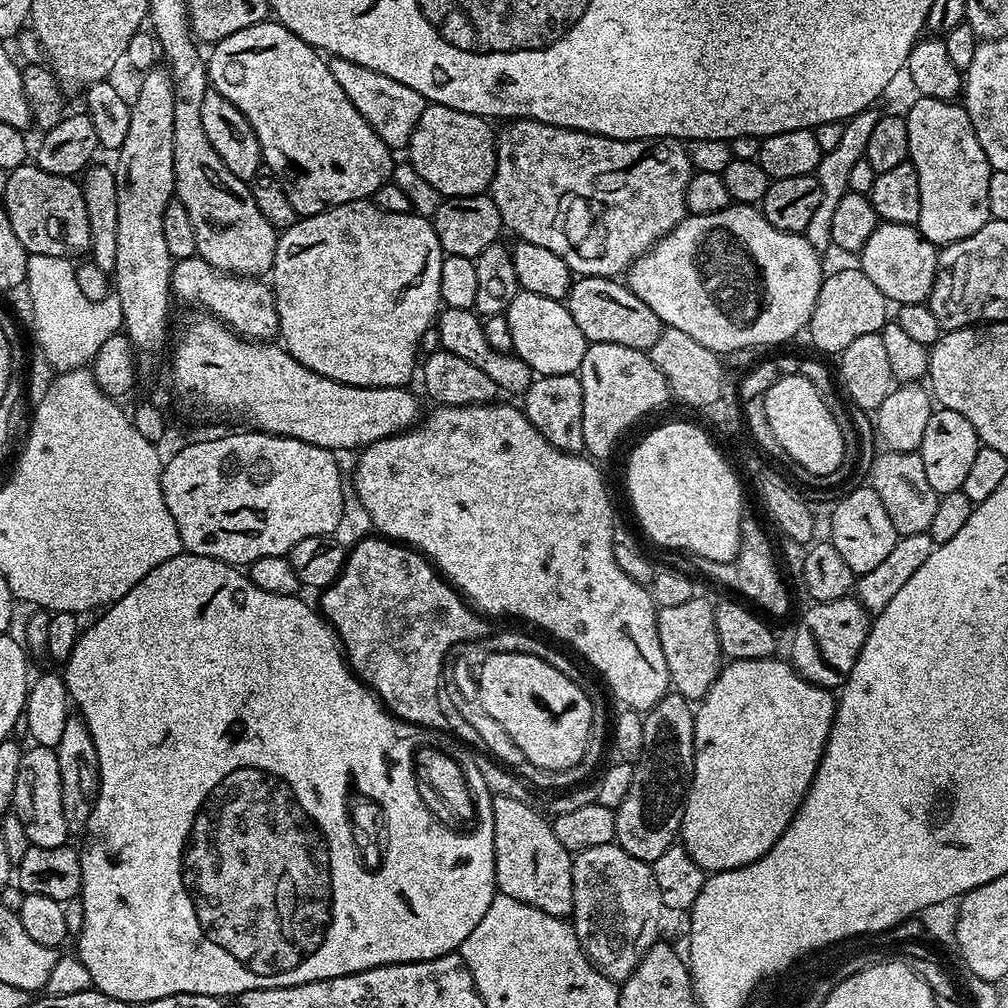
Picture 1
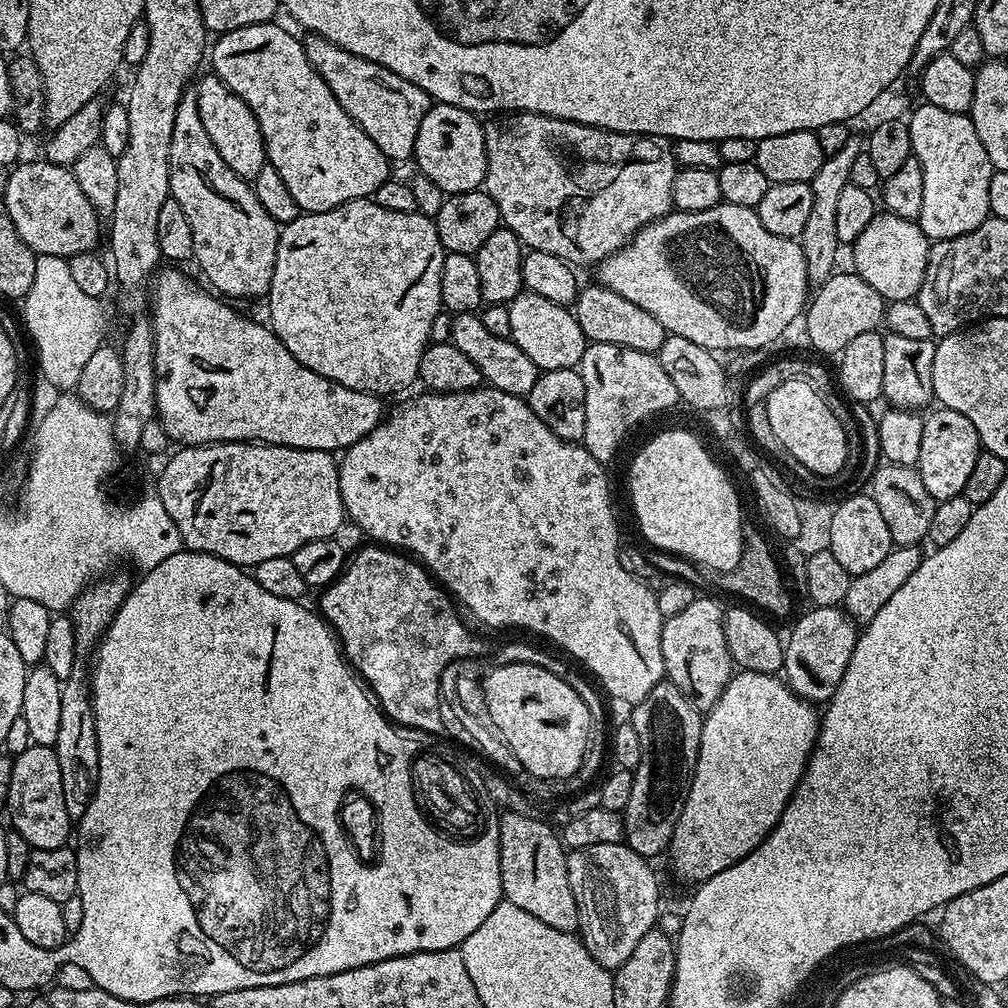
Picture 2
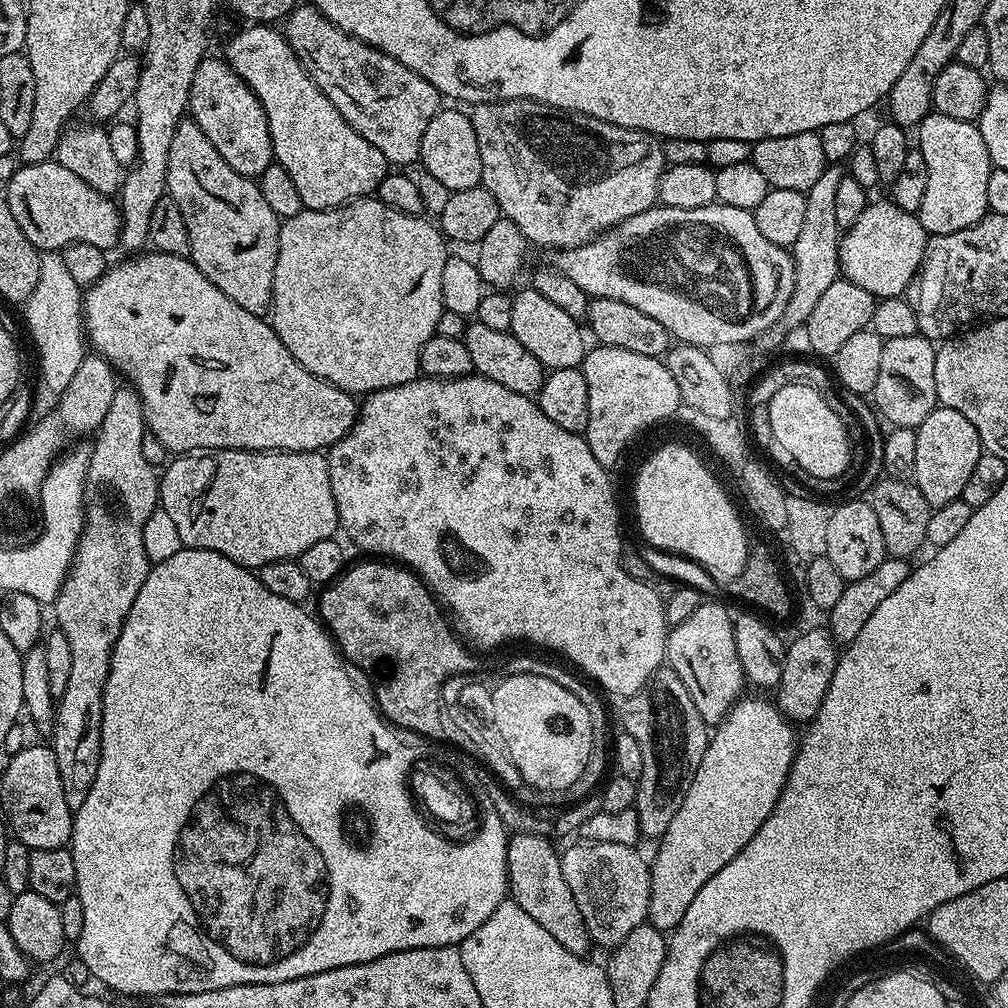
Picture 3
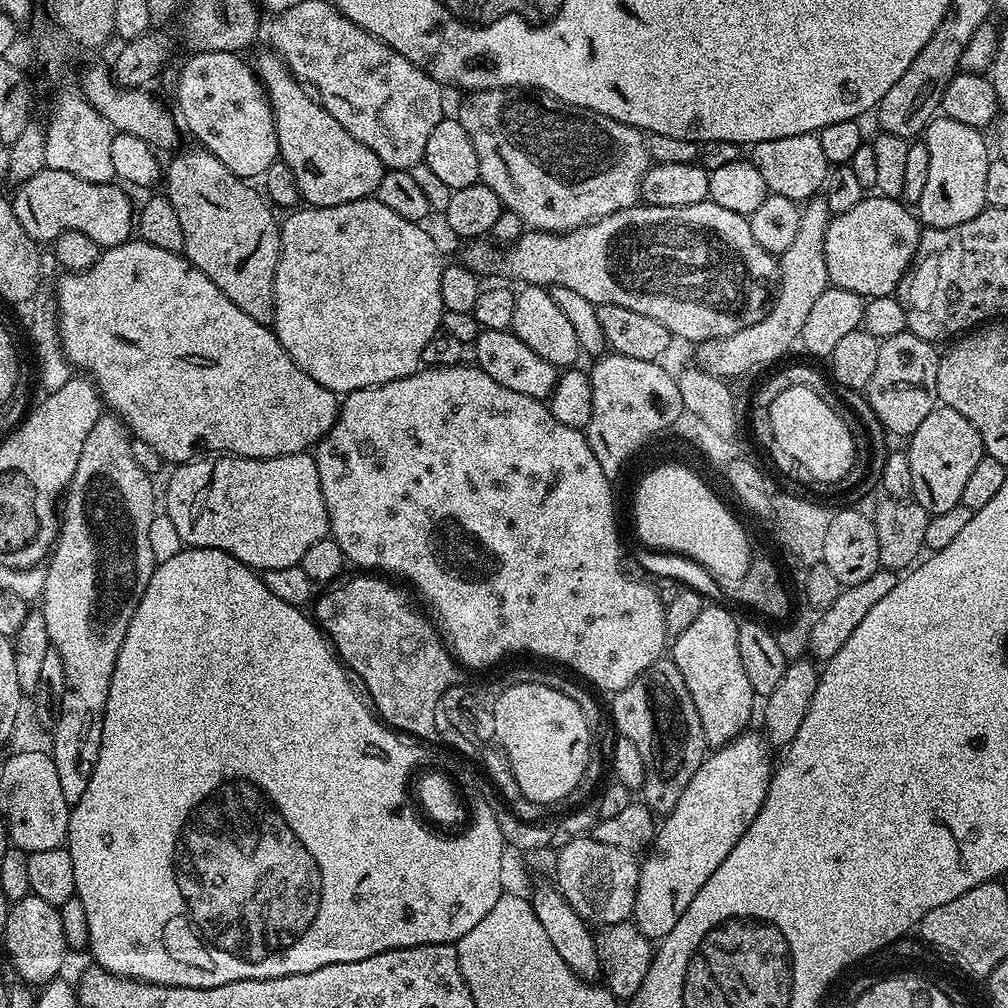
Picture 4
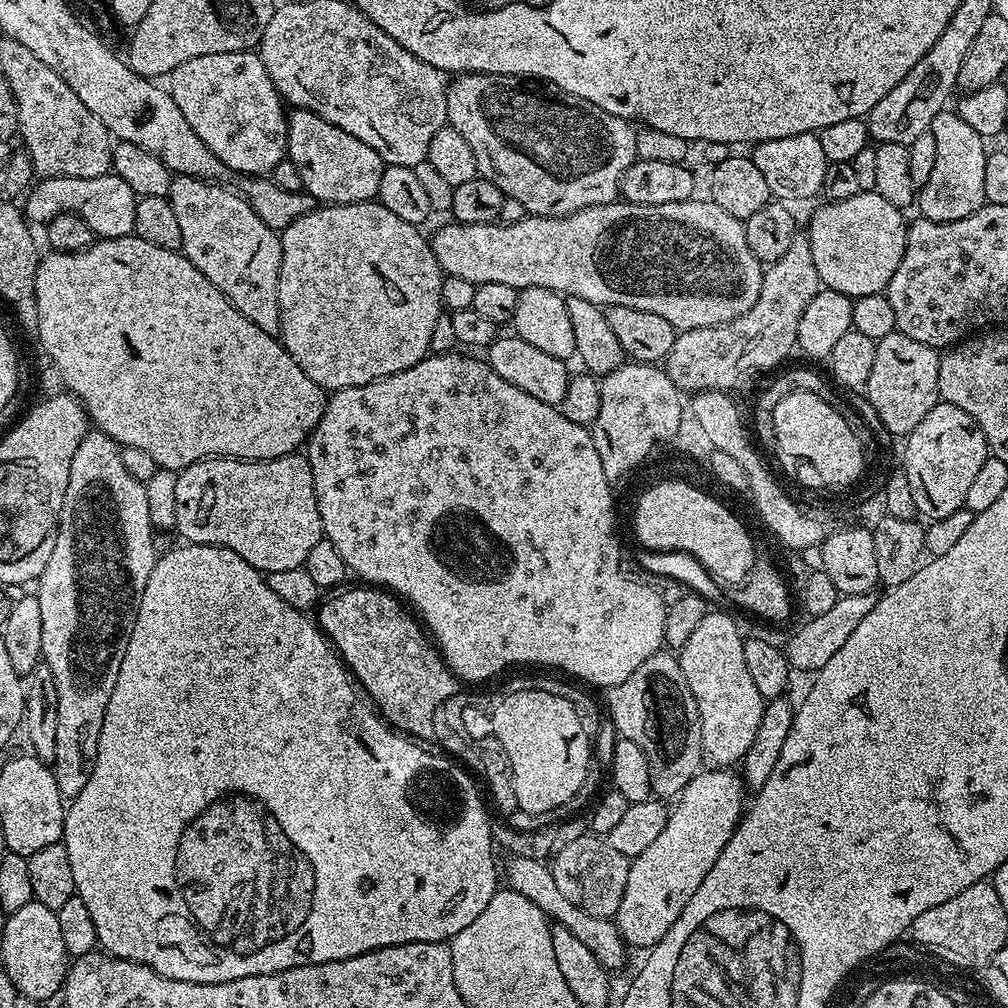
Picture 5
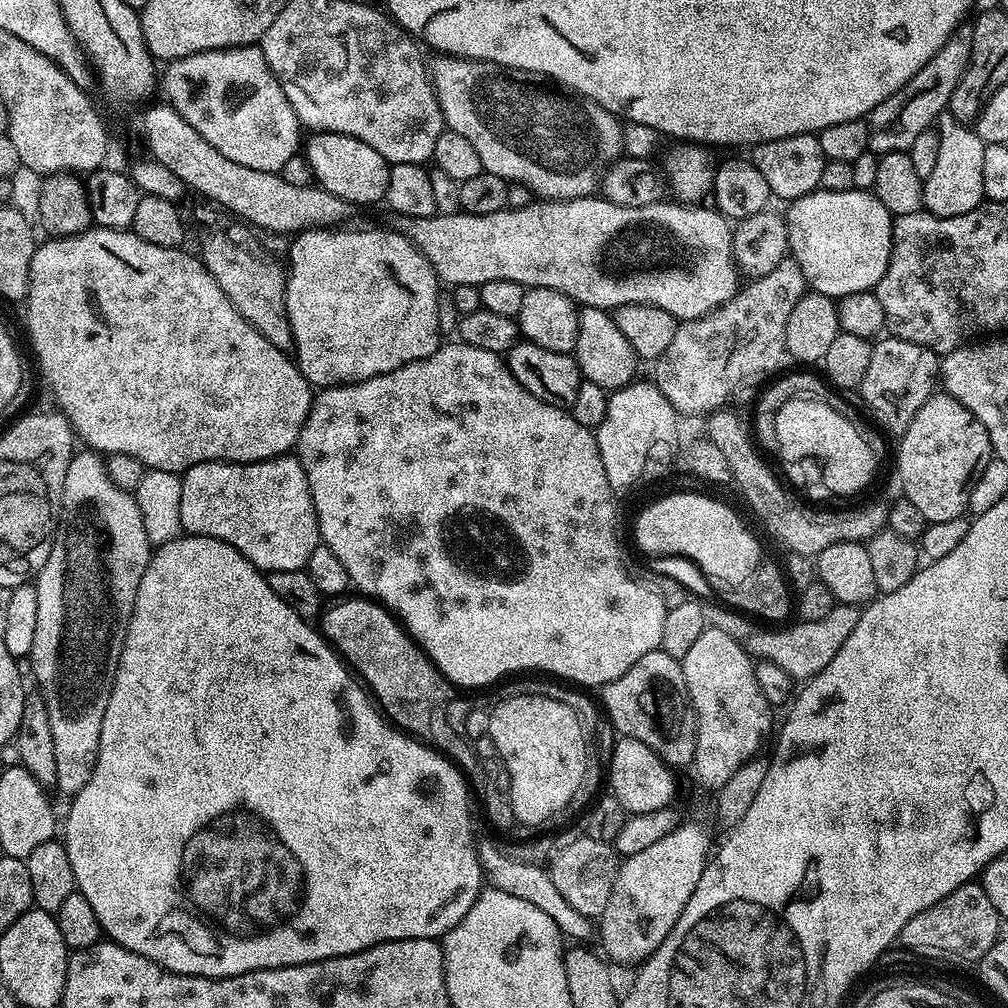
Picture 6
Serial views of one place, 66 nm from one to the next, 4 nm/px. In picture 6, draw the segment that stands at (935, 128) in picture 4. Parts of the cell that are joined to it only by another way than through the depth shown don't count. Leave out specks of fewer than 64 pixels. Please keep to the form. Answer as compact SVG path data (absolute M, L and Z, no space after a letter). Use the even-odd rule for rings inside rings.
M945 110L940 113L938 121L938 159L930 178L926 181L926 195L924 208L936 216L961 216L970 210L974 210L984 200L982 190L982 154L985 150L985 143L978 138L978 134L965 121L954 118L952 113Z

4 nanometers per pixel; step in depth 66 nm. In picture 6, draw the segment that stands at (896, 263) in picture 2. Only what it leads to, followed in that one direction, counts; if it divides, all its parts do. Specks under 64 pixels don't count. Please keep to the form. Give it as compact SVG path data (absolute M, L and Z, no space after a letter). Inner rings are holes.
M857 187L841 192L817 190L791 201L789 208L790 254L803 270L811 291L839 298L875 289L890 266L894 219L875 194Z

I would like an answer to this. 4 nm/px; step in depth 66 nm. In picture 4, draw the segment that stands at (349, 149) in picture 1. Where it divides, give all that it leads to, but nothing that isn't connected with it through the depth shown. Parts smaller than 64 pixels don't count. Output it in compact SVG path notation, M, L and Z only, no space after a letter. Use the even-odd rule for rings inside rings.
M271 51L264 52L257 60L254 60L256 75L260 77L265 92L268 93L268 101L272 104L272 113L276 123L278 134L278 146L280 147L279 159L294 170L294 178L298 182L298 190L305 205L313 208L325 208L326 206L338 206L355 200L367 200L375 193L378 182L382 182L385 174L385 166L370 150L370 146L362 146L354 134L341 126L332 115L320 104L315 95L299 80L295 79L283 60Z

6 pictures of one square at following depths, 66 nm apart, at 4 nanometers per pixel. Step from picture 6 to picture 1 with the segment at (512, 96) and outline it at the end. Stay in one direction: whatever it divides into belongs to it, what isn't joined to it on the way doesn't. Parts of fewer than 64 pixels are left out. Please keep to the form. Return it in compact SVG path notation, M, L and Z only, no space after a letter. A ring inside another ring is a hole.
M509 120L503 127L504 129L499 129L496 138L496 169L490 195L494 206L498 206L498 214L502 218L504 228L512 231L517 241L534 242L534 246L542 246L545 250L558 254L558 258L562 258L562 262L566 262L566 266L577 277L623 277L635 260L642 253L650 251L670 230L674 230L674 226L678 226L678 222L682 222L688 212L686 194L694 169L688 157L687 147L681 141L673 140L671 136L659 136L656 140L619 140L589 132L579 132L573 128L550 126L546 122L537 120Z

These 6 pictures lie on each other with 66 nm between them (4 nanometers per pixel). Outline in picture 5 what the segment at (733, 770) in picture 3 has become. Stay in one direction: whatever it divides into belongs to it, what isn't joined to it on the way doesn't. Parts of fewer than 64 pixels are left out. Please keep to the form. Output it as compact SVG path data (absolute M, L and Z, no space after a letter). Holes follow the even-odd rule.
M732 770L697 772L680 791L662 834L642 854L631 857L626 890L614 917L616 929L629 949L650 950L666 938L666 930L678 922L678 914L686 910L686 902L694 898L694 890L702 886L702 878L710 874L710 866L718 862L718 854L730 842L746 808L743 779L734 773Z

